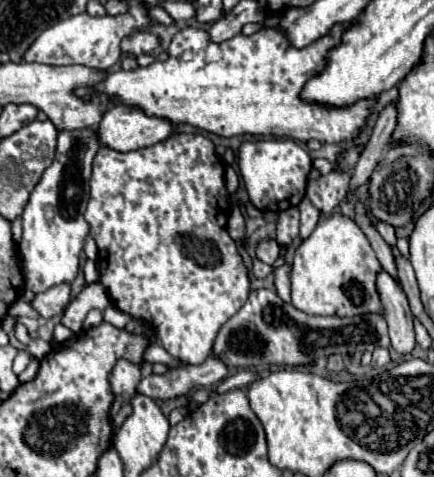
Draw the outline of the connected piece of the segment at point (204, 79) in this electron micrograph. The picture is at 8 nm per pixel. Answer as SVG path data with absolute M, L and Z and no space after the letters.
M351 22L333 26L329 34L305 48L291 46L285 30L277 26L261 28L251 36L237 34L221 44L211 42L207 30L189 26L173 36L165 62L155 60L131 72L111 72L95 88L107 92L117 102L139 106L149 116L161 116L175 124L185 122L219 136L271 134L299 142L311 138L329 144L351 142L367 124L367 118L377 106L377 98L361 98L355 106L347 106L347 110L323 110L323 106L299 98L307 78L313 78L327 66L327 50L339 42L339 34L347 26Z

